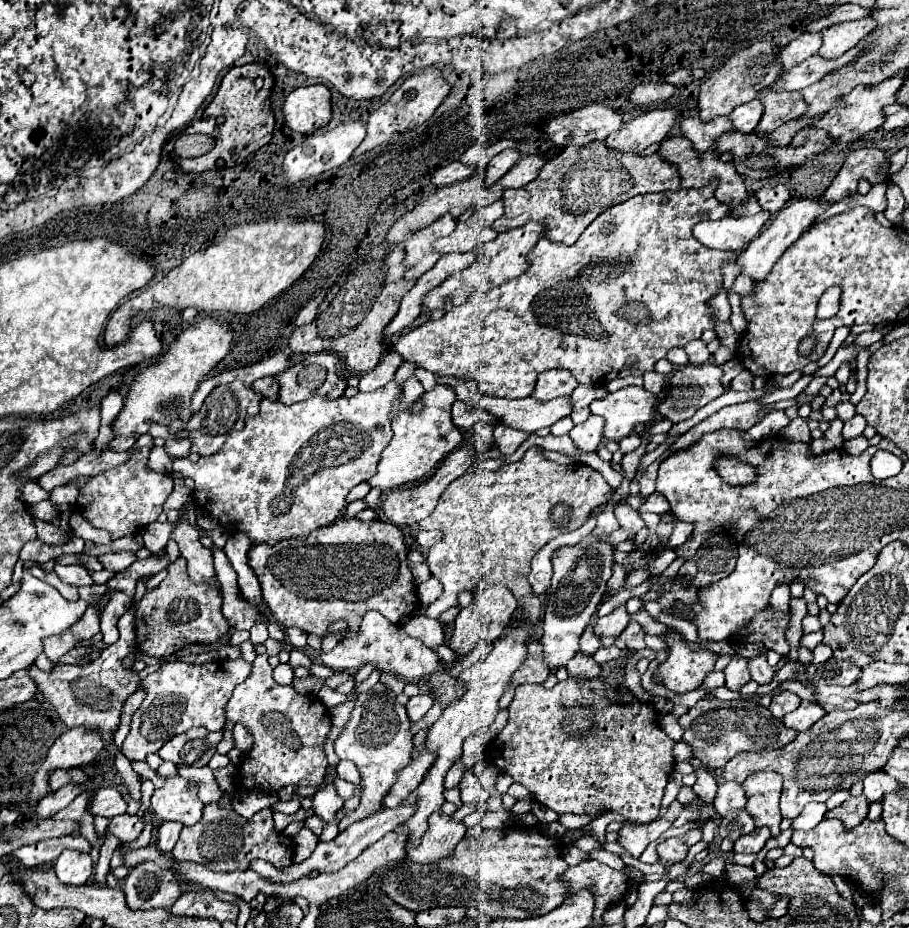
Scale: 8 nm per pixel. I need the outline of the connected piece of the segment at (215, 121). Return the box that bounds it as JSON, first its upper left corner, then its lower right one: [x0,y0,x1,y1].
[178,63,274,173]

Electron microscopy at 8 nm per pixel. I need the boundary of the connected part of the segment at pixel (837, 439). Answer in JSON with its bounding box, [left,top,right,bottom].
[810,416,844,455]

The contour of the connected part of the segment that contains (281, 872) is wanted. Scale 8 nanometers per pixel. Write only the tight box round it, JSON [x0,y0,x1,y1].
[250,803,416,883]

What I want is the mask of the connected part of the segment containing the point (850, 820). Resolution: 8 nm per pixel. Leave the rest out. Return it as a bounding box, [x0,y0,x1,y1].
[826,795,868,829]

